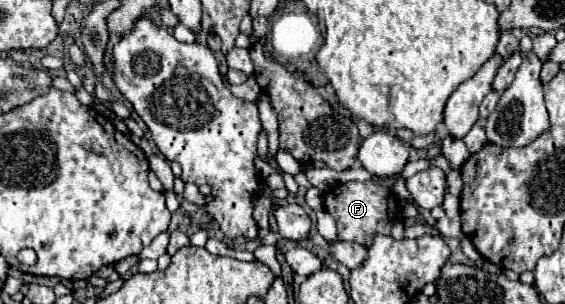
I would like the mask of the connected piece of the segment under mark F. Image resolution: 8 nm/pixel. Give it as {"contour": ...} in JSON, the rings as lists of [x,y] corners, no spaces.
{"contour":[[[347,181],[343,185],[329,189],[323,195],[323,199],[325,199],[327,213],[337,221],[339,239],[341,241],[355,241],[365,247],[371,245],[371,239],[375,233],[389,235],[393,221],[399,213],[399,203],[393,197],[393,193],[375,181]]]}

